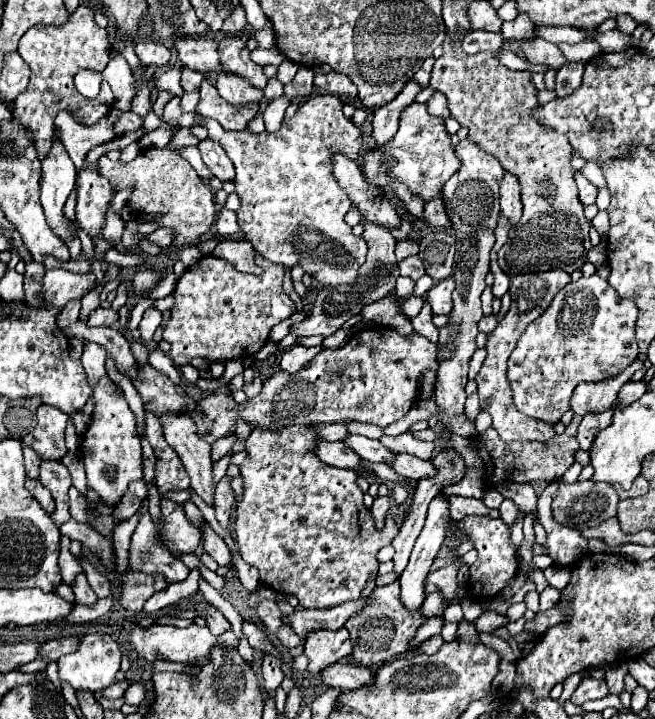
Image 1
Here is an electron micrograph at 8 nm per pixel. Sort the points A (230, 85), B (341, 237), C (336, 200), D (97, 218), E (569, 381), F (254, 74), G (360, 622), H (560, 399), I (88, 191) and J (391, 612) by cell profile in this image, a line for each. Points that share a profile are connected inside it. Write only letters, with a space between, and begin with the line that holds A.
A
B C
D I
E H
F
G J

